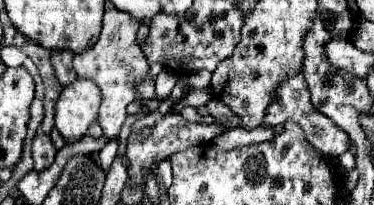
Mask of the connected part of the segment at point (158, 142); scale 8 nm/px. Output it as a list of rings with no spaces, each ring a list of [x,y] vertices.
[[[169,111],[165,113],[153,127],[149,127],[149,133],[147,135],[141,135],[139,131],[131,133],[131,137],[127,139],[127,159],[131,163],[129,167],[129,179],[127,183],[131,185],[139,185],[143,183],[143,169],[151,169],[151,163],[153,161],[163,161],[167,159],[169,155],[173,153],[179,153],[179,151],[185,151],[193,145],[205,145],[209,143],[213,137],[215,137],[215,131],[219,131],[223,125],[217,121],[217,127],[215,125],[197,125],[197,123],[191,123],[187,121],[181,113],[177,111]]]

